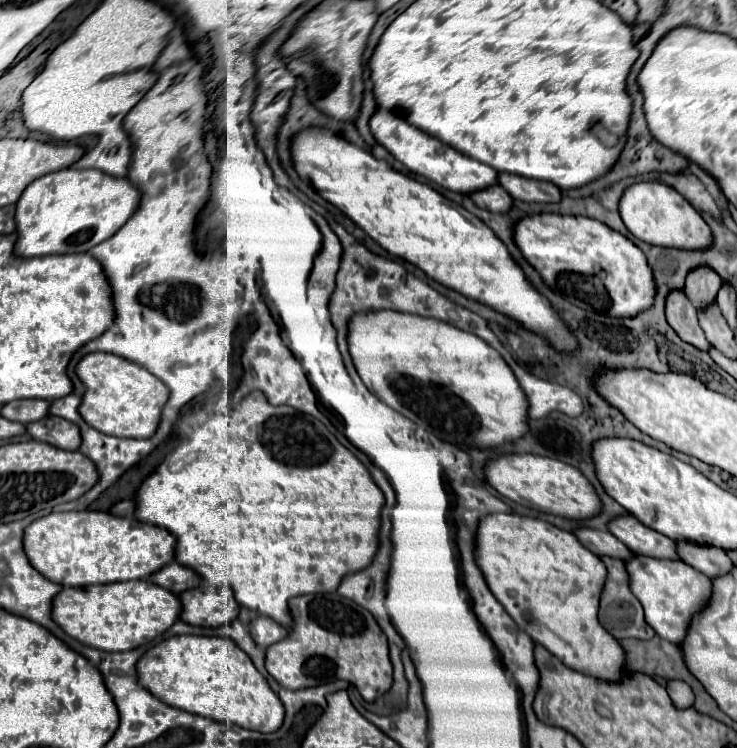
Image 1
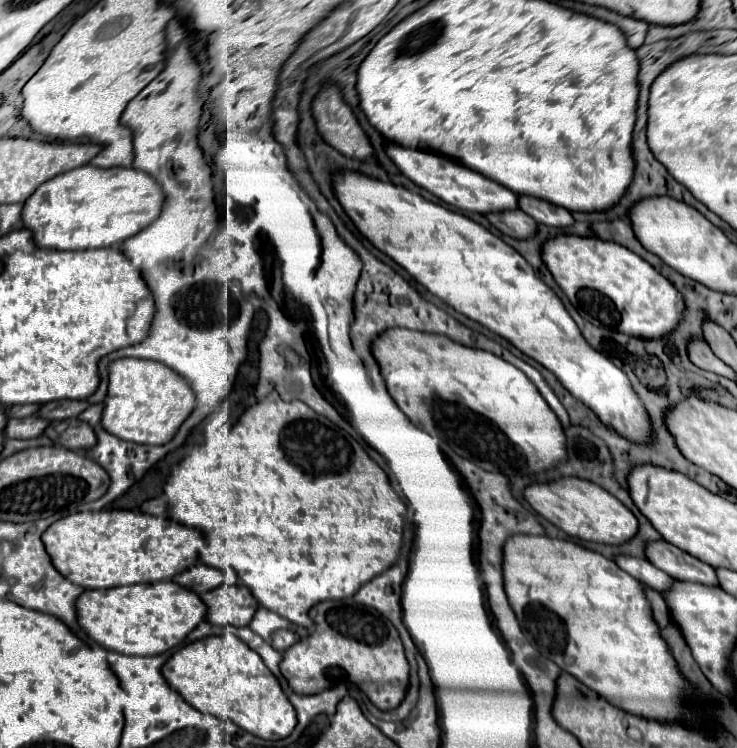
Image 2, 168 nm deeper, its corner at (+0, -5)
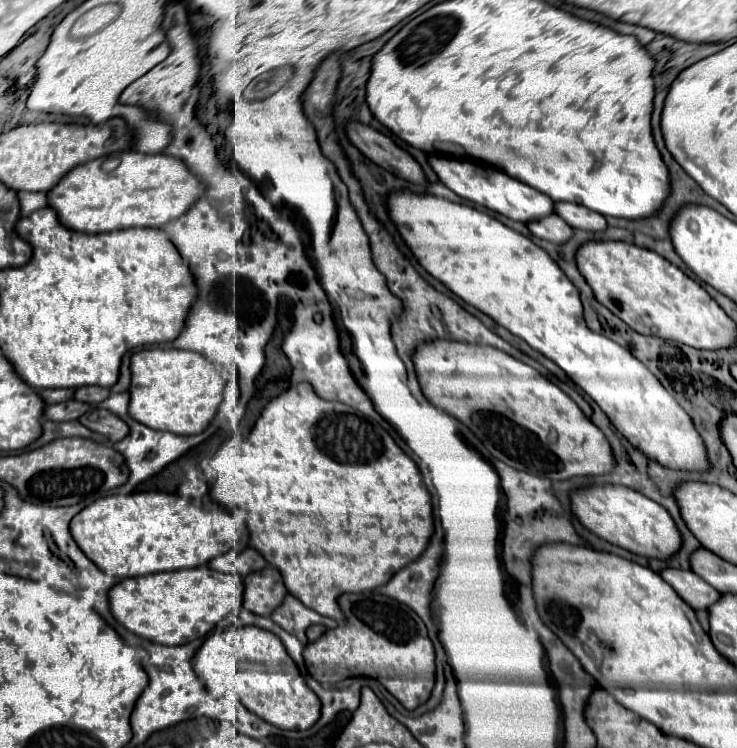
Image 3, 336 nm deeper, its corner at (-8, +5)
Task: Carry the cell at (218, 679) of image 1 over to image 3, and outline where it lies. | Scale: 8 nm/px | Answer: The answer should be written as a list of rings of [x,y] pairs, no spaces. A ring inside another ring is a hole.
[[[229,626],[223,632],[211,634],[197,650],[193,668],[209,690],[213,676],[217,672],[225,674],[245,708],[277,728],[307,730],[321,716],[321,702],[317,694],[307,686],[295,660],[287,654],[283,642],[273,632],[267,632],[263,628]]]

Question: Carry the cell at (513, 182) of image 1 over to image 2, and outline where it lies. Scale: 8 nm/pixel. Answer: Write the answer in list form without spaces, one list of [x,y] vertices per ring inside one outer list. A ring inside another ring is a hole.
[[[519,196],[519,208],[527,212],[533,220],[539,220],[549,226],[569,226],[573,224],[573,216],[569,210],[559,208],[547,200],[535,200],[533,196]]]

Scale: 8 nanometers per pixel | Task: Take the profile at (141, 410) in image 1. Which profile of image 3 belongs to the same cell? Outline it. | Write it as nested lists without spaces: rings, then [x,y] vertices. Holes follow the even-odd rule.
[[[151,348],[133,354],[131,358],[131,402],[129,402],[129,414],[139,420],[141,424],[155,428],[155,430],[165,430],[173,434],[201,434],[211,420],[215,418],[221,402],[225,400],[225,378],[217,370],[217,366],[209,360],[205,360],[201,354],[191,352],[191,350],[177,350],[177,348]]]

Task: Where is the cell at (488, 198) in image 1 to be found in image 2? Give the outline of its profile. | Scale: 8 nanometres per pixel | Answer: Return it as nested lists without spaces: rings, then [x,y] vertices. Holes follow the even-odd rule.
[[[503,210],[499,214],[487,214],[487,220],[499,228],[503,234],[513,236],[513,238],[529,238],[535,228],[537,222],[531,220],[531,216],[527,216],[523,210]]]

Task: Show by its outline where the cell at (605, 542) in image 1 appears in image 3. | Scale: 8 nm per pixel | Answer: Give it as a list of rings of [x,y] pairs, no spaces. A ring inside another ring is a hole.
[[[667,568],[661,572],[661,576],[695,610],[709,610],[709,606],[713,606],[721,598],[721,594],[713,586],[709,586],[703,578],[693,572]]]

